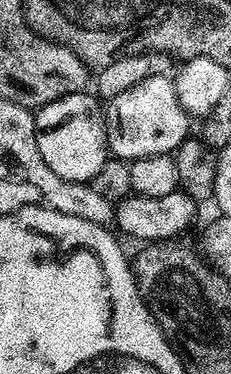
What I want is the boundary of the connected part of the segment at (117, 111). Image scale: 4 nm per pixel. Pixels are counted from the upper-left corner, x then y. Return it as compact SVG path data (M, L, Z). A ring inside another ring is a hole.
M171 76L142 79L107 102L104 113L104 132L108 134L108 147L113 158L131 163L146 155L175 154L176 148L188 140L190 115L182 107Z

